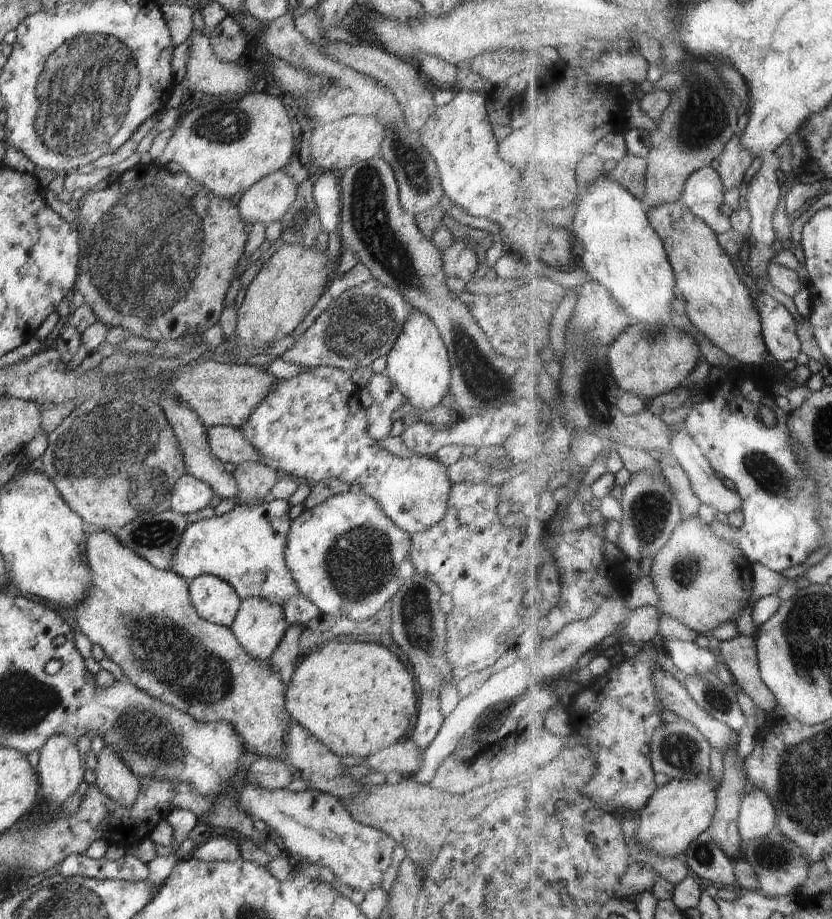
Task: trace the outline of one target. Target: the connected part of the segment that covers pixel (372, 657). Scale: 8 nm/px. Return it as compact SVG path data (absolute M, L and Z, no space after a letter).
M332 640L303 654L287 684L285 707L292 720L300 723L339 757L369 757L396 744L406 734L418 700L412 682L414 680L404 664L384 644Z

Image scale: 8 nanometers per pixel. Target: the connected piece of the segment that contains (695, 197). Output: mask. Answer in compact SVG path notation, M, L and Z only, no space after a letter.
M706 167L690 177L682 200L694 214L709 223L718 235L724 234L732 230L732 220L722 210L726 202L726 191L722 174L712 167Z

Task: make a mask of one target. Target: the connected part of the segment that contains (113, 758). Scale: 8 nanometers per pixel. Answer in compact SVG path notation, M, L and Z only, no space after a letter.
M104 745L95 767L97 787L118 804L133 806L139 793L139 780L121 761L110 745Z

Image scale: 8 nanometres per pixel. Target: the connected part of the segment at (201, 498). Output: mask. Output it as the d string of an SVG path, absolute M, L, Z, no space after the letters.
M186 473L174 483L169 508L181 515L190 514L208 506L214 494L205 482Z

